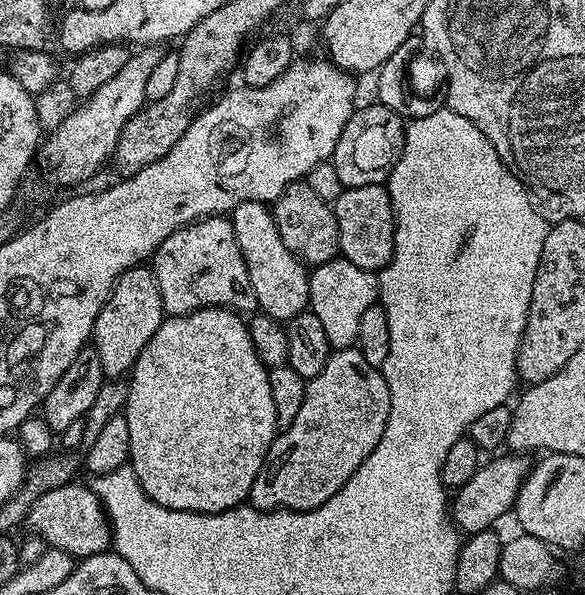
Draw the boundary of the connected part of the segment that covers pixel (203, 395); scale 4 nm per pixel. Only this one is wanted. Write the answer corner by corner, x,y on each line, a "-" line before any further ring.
202,307
188,315
164,318
129,372
125,408
131,450
129,465
150,499
165,509
216,515
240,506
250,496
253,481
277,434
267,372
253,349
240,312
227,307

